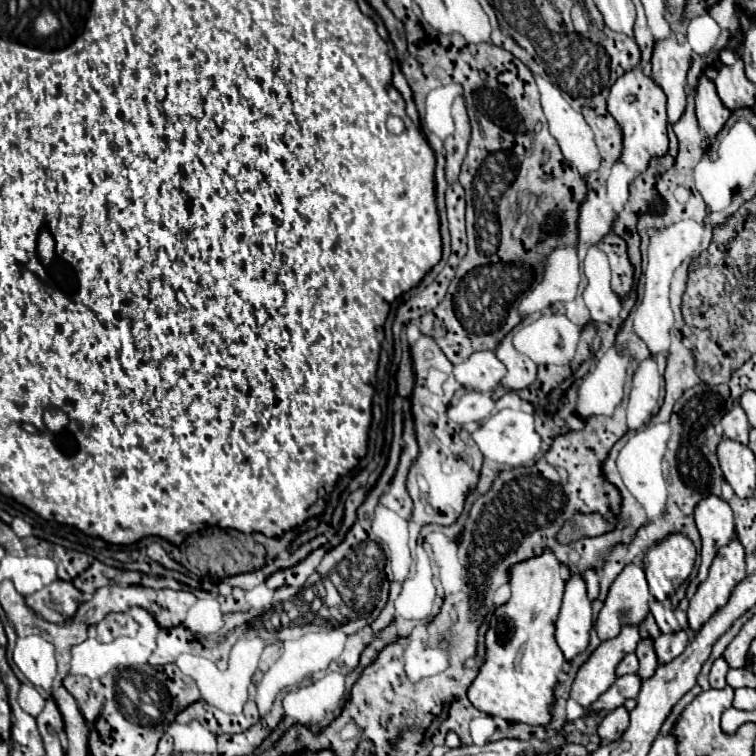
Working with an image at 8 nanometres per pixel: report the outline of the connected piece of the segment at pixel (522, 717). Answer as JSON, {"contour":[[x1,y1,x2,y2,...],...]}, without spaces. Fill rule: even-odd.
{"contour":[[543,548,539,556,531,556,507,568,511,598,499,606,491,618,485,634,485,662,467,690,467,698,477,710,489,716,501,716,509,722,547,724,551,720,549,704,553,702,557,674,565,664,563,652,553,638,565,588,561,568,563,564,555,558,551,548]]}

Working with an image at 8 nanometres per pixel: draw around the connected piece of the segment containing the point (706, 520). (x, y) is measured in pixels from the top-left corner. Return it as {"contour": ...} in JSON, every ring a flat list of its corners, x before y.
{"contour":[[709,494,707,498,697,502,695,522,697,522,697,528,699,528,699,534,701,534,701,540,703,540,701,566,699,566,697,577,690,581,685,598,678,605,678,608,683,611,688,609,689,601,699,584,707,578,707,570,709,570,711,560,715,558,717,550,721,546,725,546,735,536,733,510,723,498,719,498,715,494]]}

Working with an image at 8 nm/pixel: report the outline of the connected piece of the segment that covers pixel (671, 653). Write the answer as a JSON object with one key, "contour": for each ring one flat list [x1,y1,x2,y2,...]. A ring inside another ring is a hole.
{"contour":[[683,626,683,628,677,630,677,632,671,632,671,634,661,634,661,636,655,640,655,652,657,652,659,664,665,664,665,662,673,660,675,656,679,656,679,654,685,650,687,642,689,642,687,626]]}

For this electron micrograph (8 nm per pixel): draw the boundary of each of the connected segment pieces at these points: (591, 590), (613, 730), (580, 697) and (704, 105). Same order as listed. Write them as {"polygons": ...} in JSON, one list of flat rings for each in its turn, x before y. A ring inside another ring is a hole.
{"polygons":[[[587,570,587,574,583,574,583,578,587,582,589,600,595,600,599,594,599,570]],[[619,706,603,718,603,722,599,724,599,736,611,742,619,740,621,734,627,730,627,726,629,726,629,712,625,706]],[[623,626,615,638,601,642,579,668,571,688,571,698,575,698,583,708,589,708,589,704,615,682,615,666,625,658,625,654,635,652,639,638,639,626]],[[707,74,699,76,699,84,697,84,697,94,695,94,695,102,697,102,697,120,699,126,709,134,715,136,723,124,729,118,729,110,727,106,723,106,713,80]]]}

